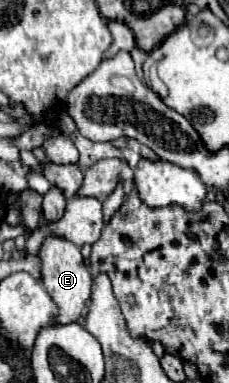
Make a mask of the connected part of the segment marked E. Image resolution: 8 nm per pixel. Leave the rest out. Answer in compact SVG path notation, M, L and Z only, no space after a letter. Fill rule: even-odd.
M55 236L45 238L41 250L39 250L39 258L43 262L43 286L47 288L49 296L55 300L55 304L59 306L59 324L69 324L69 322L79 322L85 306L89 302L91 296L91 286L93 286L93 278L83 262L83 256L79 252L79 246L75 246L69 240L59 240Z

